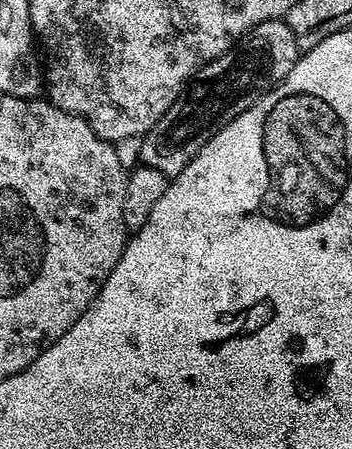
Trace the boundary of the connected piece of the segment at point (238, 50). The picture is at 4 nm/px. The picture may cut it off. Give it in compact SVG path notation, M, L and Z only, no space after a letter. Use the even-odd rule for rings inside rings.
M286 20L266 21L253 27L246 37L236 41L226 53L210 62L209 69L219 73L216 77L207 77L204 81L192 80L179 94L179 100L174 101L169 107L169 111L165 111L165 115L161 115L161 119L157 119L155 126L143 134L138 142L138 145L140 144L139 161L144 166L163 173L167 179L178 177L186 165L198 155L201 147L205 147L205 143L213 134L224 129L234 117L241 115L269 90L276 89L285 79L285 75L289 75L289 71L293 71L300 56L301 50L297 47L297 39L293 39L293 31L289 31Z

